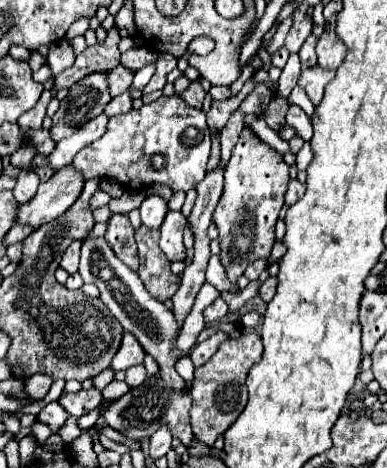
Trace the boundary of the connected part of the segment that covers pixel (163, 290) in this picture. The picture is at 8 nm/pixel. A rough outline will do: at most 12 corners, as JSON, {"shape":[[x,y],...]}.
{"shape":[[141,225],[135,239],[137,273],[153,299],[165,303],[179,289],[159,231]]}

